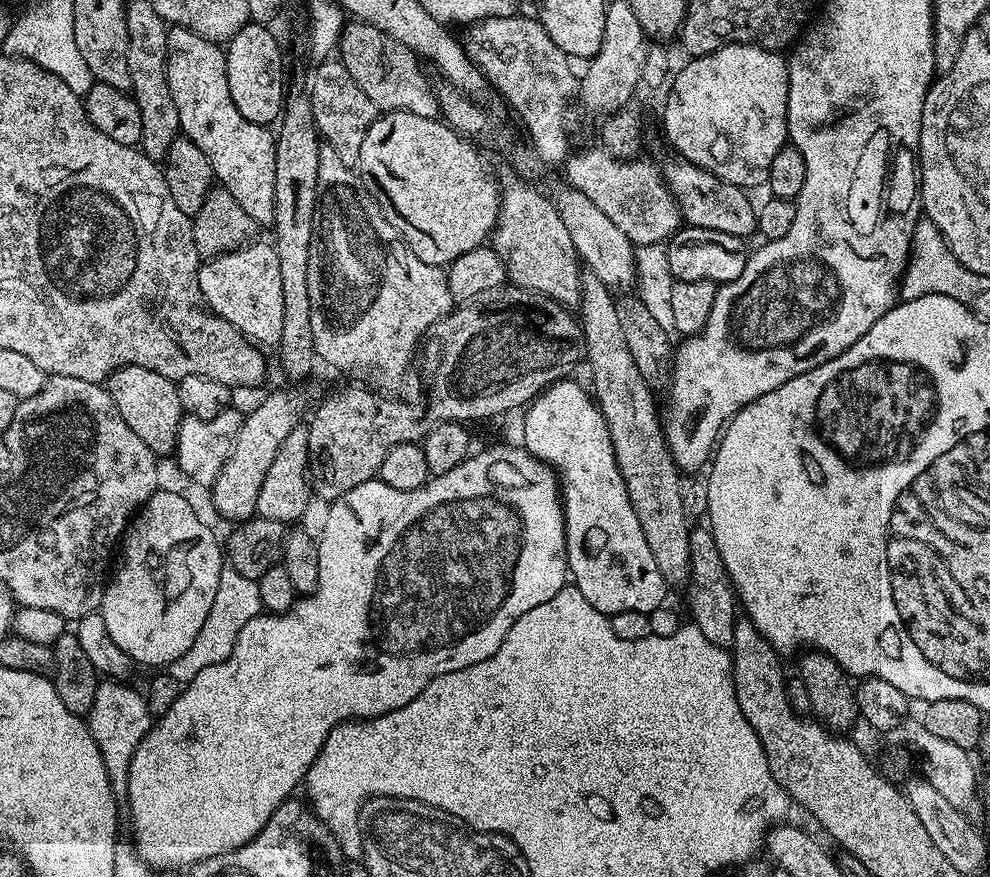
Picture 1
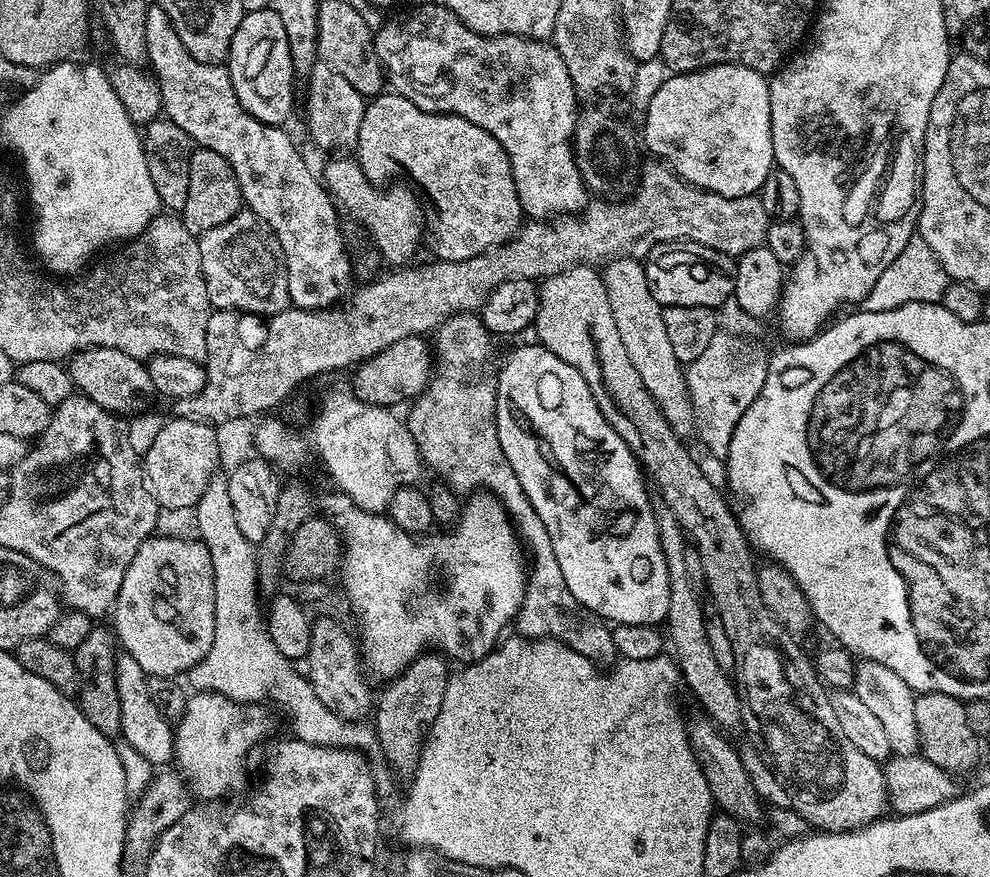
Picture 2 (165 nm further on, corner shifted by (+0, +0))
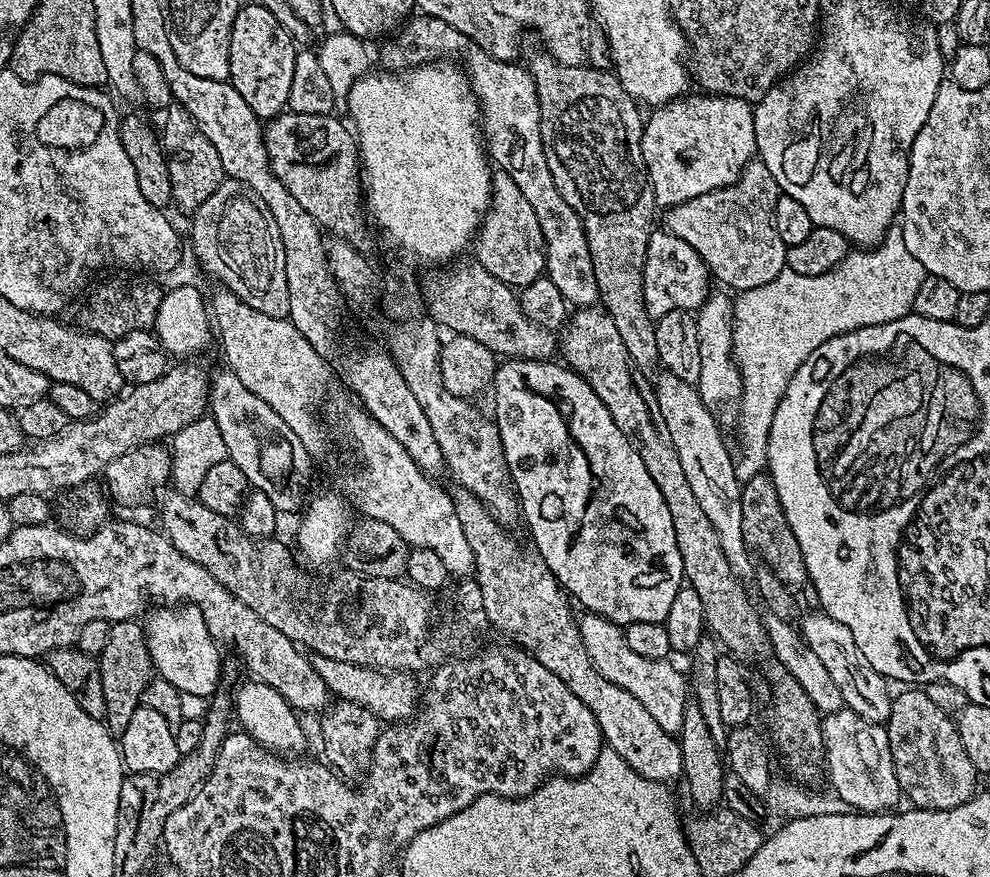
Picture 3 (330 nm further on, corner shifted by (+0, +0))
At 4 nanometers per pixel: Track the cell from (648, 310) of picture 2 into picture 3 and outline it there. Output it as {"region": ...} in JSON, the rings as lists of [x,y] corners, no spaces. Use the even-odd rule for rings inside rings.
{"region":[[[667,370],[661,371],[655,377],[654,387],[658,410],[662,410],[666,430],[670,430],[670,442],[674,442],[674,450],[678,450],[686,482],[690,482],[690,490],[694,490],[694,498],[698,498],[698,506],[702,506],[706,518],[710,518],[710,526],[714,526],[718,534],[722,554],[726,554],[726,562],[730,562],[730,570],[737,580],[751,581],[756,575],[757,565],[754,563],[753,553],[749,552],[742,538],[742,485],[734,474],[733,453],[728,453],[724,436],[712,417],[713,409],[702,402],[696,384],[688,384]]]}

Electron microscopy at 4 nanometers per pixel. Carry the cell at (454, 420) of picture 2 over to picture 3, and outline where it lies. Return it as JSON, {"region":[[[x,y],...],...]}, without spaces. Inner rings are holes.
{"region":[[[459,486],[453,489],[450,495],[454,502],[454,510],[458,514],[458,522],[462,522],[462,530],[466,533],[466,542],[470,542],[470,550],[474,554],[474,579],[482,594],[482,606],[485,608],[484,616],[487,623],[493,626],[497,633],[505,632],[512,639],[509,641],[515,642],[526,650],[529,656],[542,662],[542,666],[546,666],[550,674],[558,674],[558,678],[562,678],[562,682],[570,686],[570,694],[582,698],[582,702],[590,706],[600,727],[603,743],[614,749],[634,771],[642,774],[642,778],[657,780],[663,785],[667,785],[668,780],[679,781],[684,774],[679,739],[673,733],[662,730],[662,726],[658,726],[658,722],[654,722],[654,718],[647,712],[646,706],[642,706],[642,702],[638,702],[633,694],[600,676],[583,645],[577,617],[572,616],[573,605],[570,603],[570,597],[560,587],[560,583],[554,578],[539,552],[531,547],[523,548],[514,537],[507,536],[504,533],[507,531],[487,512],[486,506],[475,494]]]}

